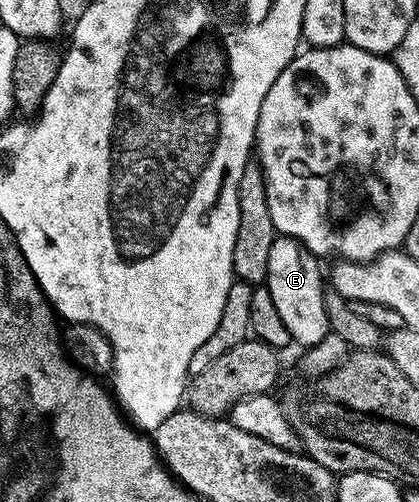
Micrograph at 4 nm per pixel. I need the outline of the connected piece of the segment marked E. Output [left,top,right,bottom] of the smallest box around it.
[264,235,331,349]

